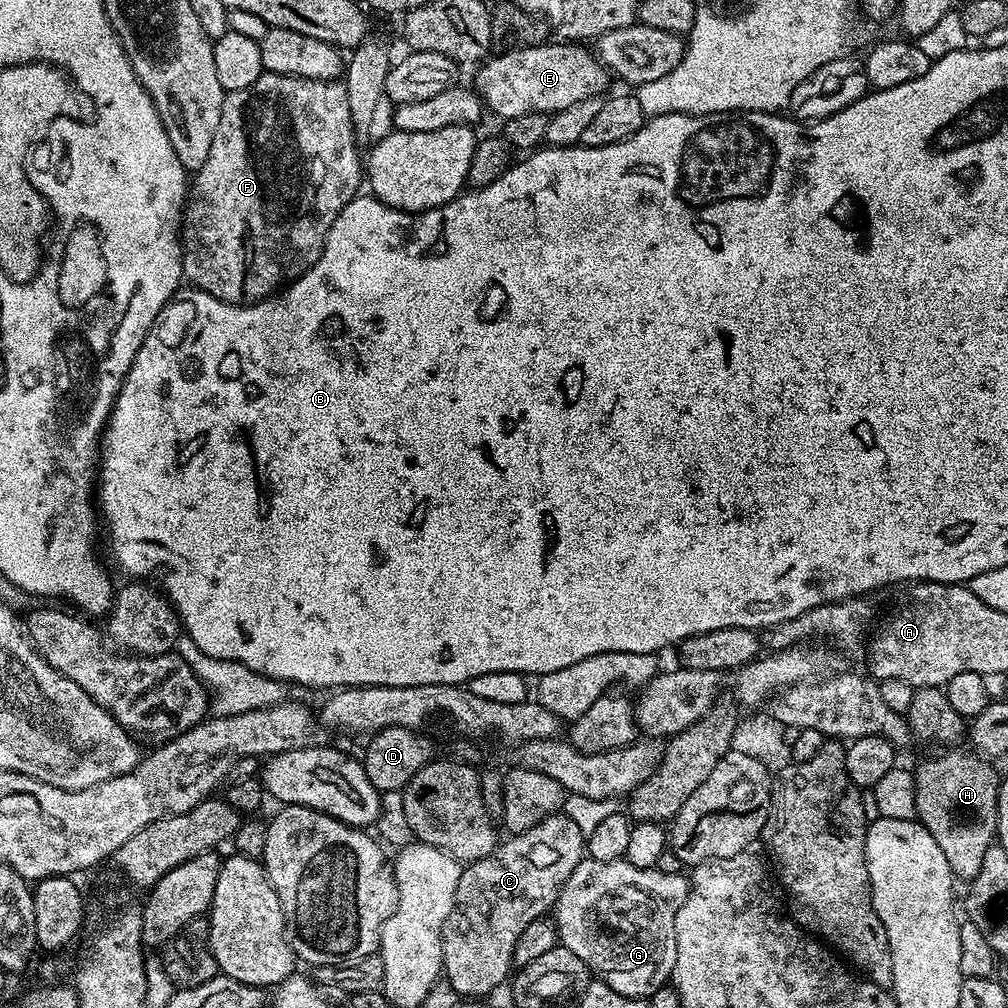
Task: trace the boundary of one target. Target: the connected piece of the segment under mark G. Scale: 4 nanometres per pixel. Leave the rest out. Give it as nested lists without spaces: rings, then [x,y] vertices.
[[[585,858],[560,887],[554,905],[559,943],[578,954],[589,973],[610,990],[647,998],[671,981],[676,961],[676,919],[689,887],[689,877],[684,874],[639,868],[625,859],[598,862]]]

